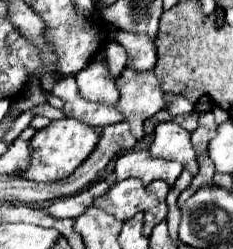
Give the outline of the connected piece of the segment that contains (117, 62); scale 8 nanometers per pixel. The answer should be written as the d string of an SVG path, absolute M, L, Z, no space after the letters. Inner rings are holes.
M109 48L107 50L107 66L111 68L111 76L115 76L115 78L123 72L125 62L127 62L127 58L123 56L123 52L125 52L123 48Z

